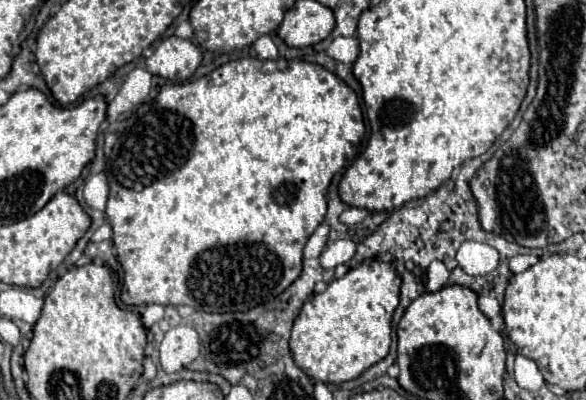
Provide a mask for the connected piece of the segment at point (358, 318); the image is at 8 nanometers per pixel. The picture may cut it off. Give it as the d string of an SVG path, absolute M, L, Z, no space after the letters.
M376 259L360 263L342 279L328 283L324 293L310 297L296 315L290 353L314 381L344 383L382 361L390 349L392 313L400 303L400 279L392 265Z

